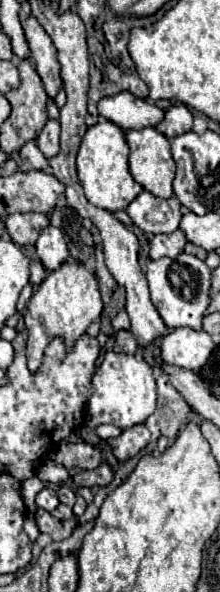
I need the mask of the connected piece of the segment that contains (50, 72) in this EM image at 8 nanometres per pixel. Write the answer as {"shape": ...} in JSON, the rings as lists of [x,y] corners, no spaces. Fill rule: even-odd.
{"shape":[[[29,16],[23,22],[23,30],[27,34],[27,42],[33,54],[33,62],[35,62],[35,70],[41,76],[45,90],[51,98],[57,96],[59,86],[61,86],[61,68],[59,68],[59,60],[57,60],[57,50],[53,46],[53,40],[49,38],[49,34],[41,28],[41,24],[35,20],[35,16]]]}

